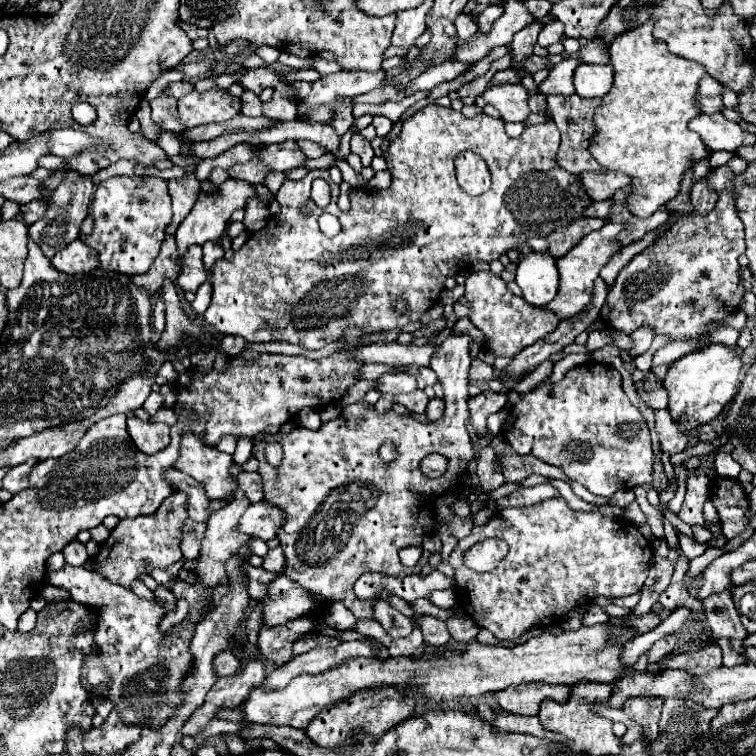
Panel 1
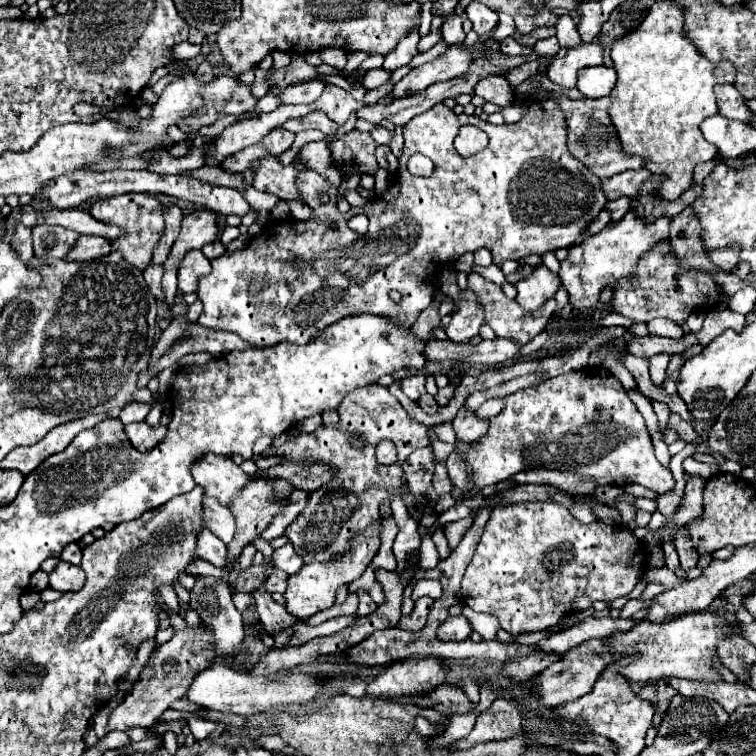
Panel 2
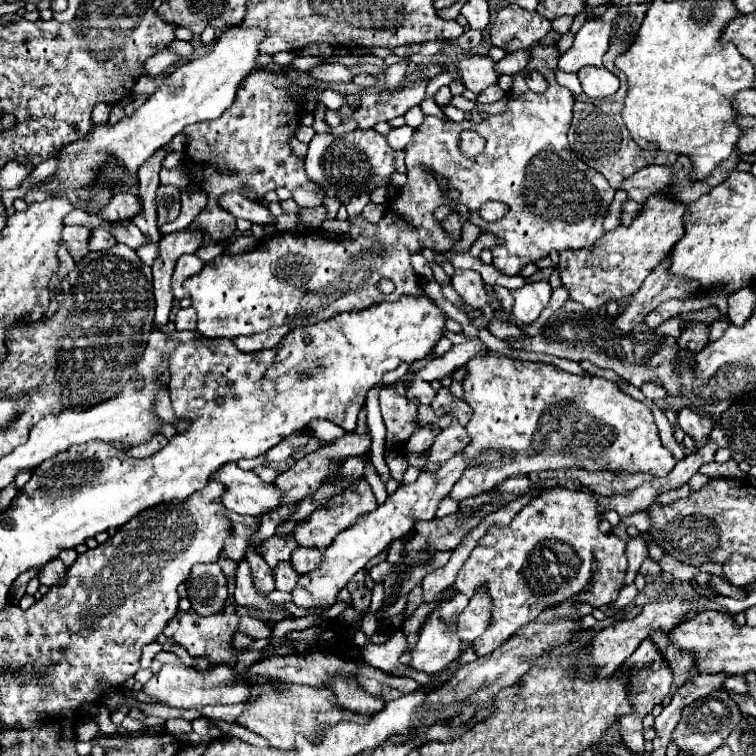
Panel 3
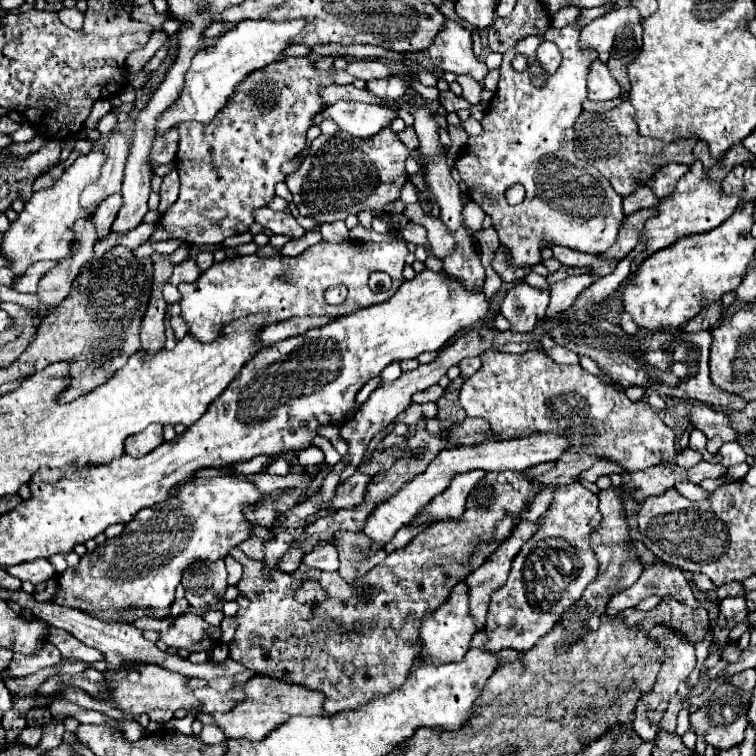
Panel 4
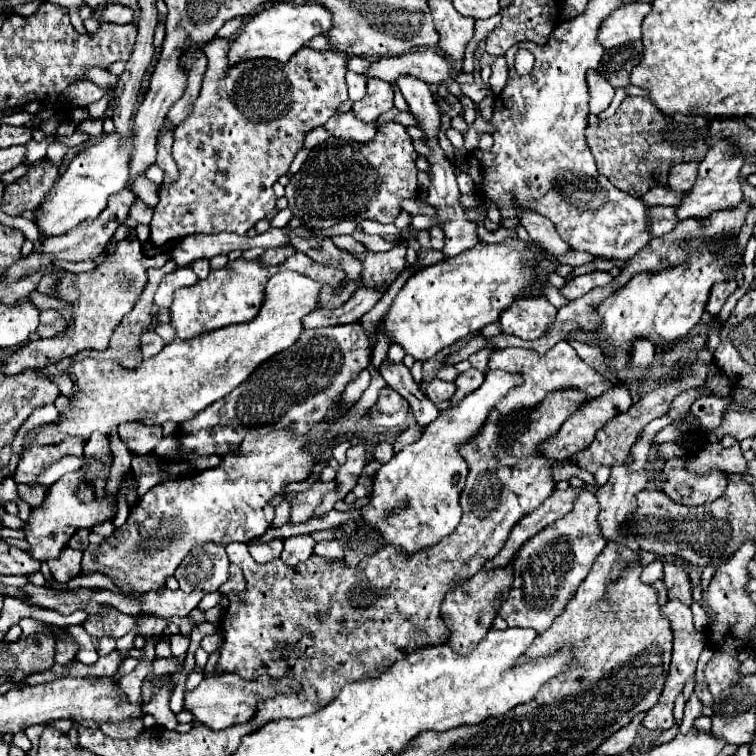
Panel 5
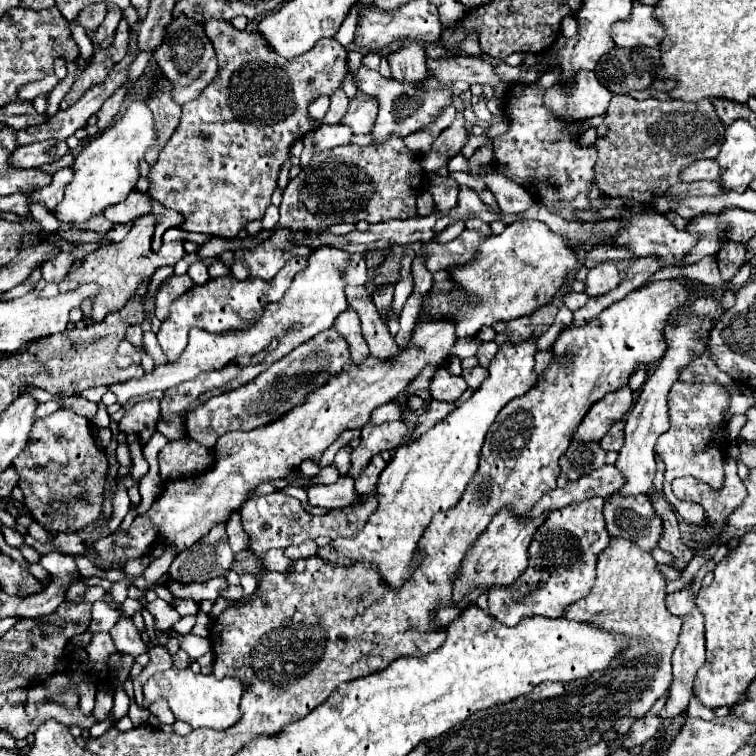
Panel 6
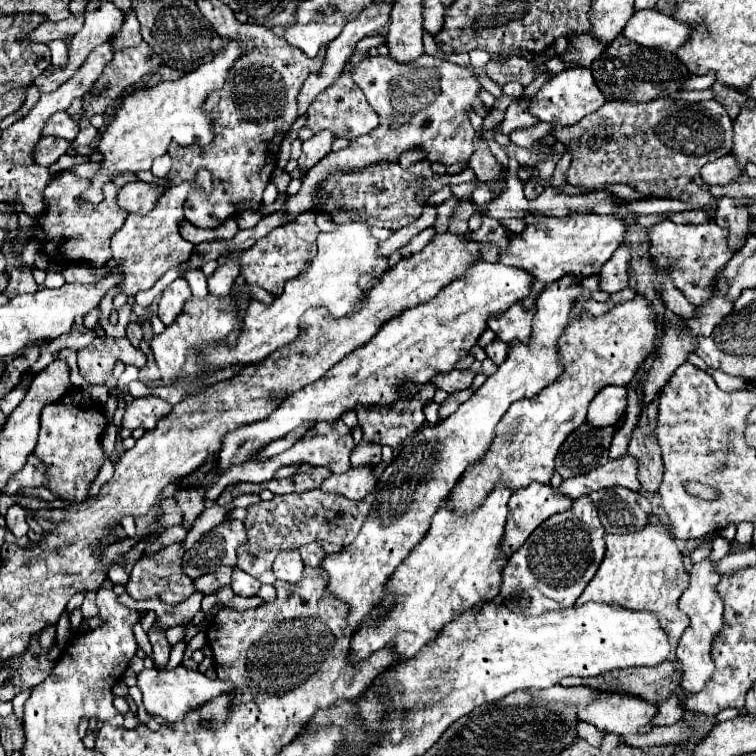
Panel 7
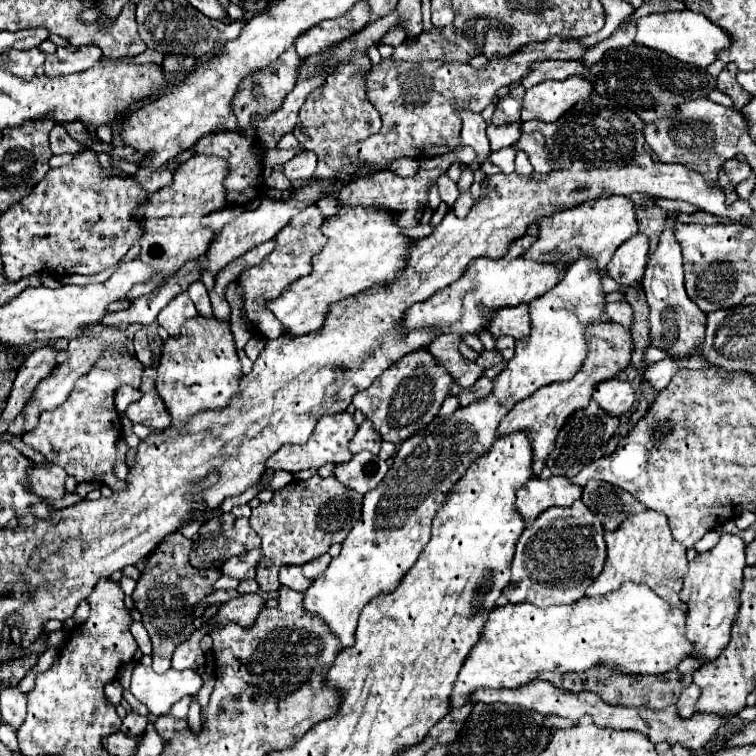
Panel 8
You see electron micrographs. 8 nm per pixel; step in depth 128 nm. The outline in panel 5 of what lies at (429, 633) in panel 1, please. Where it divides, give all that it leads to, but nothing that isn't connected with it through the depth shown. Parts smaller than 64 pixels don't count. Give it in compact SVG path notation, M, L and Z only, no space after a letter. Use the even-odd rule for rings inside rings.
M568 488L564 492L556 490L534 512L524 516L518 522L518 526L514 526L514 530L512 530L508 542L504 544L504 548L492 560L488 560L488 564L484 564L484 570L506 568L526 540L530 540L534 534L538 534L540 530L544 530L546 526L550 526L552 522L556 522L558 518L568 514L568 510L572 510L576 490L580 490L580 488Z

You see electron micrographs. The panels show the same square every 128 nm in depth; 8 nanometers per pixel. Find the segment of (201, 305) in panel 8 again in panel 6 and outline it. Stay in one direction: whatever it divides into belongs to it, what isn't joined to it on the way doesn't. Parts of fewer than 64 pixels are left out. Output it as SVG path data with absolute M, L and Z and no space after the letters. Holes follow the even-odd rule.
M194 262L192 266L190 266L190 270L188 270L188 276L194 280L194 284L204 284L204 282L208 282L208 268L206 268L206 264L204 262Z

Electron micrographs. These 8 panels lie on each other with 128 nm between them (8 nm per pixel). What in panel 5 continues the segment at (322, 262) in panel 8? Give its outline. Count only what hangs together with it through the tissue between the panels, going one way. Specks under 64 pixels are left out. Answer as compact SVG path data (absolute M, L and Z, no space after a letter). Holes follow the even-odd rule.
M280 270L270 278L266 286L264 306L250 322L224 326L192 340L174 338L154 358L144 360L134 370L122 368L114 360L76 360L68 368L74 384L70 410L60 412L58 420L42 424L28 432L22 448L16 452L18 458L22 458L34 444L58 446L70 436L88 442L96 430L110 438L112 430L124 422L140 422L152 426L164 422L182 424L186 420L192 420L200 410L208 408L212 402L238 388L260 362L296 342L304 330L300 320L316 310L316 298L320 290L320 282L314 282L292 270Z

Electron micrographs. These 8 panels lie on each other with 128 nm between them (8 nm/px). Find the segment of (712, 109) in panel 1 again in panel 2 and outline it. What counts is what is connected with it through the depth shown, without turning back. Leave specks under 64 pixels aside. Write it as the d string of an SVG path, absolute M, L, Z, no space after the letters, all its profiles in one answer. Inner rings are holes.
M718 84L714 88L714 94L716 94L718 110L726 118L730 118L730 120L742 120L742 122L746 122L746 120L752 118L752 112L746 108L744 98L738 94L738 90L732 84Z

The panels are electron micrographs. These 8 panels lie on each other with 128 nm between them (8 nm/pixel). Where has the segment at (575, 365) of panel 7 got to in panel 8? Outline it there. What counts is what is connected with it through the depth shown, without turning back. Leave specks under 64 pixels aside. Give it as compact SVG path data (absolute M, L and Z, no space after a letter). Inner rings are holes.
M608 320L608 322L590 324L584 332L584 338L588 344L588 354L586 354L582 368L574 374L574 378L566 380L566 382L554 382L552 386L544 386L544 388L536 390L536 394L532 394L530 398L516 402L516 406L500 422L500 430L498 430L500 438L506 434L512 434L512 432L528 432L530 434L530 440L532 440L532 476L540 476L542 468L546 466L548 456L554 450L556 436L558 436L560 428L564 426L564 422L572 414L576 414L578 410L584 410L584 406L588 406L594 386L604 382L604 380L616 378L616 374L622 372L632 360L632 352L634 352L632 332L618 322Z

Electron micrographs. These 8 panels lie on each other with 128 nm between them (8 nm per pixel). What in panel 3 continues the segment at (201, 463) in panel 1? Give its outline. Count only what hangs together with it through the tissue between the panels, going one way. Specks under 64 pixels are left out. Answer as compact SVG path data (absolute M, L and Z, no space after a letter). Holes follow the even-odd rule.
M234 462L220 466L210 480L216 480L224 486L220 500L228 510L238 514L258 516L262 510L276 508L282 500L282 492L274 484L262 482L252 470L240 470Z

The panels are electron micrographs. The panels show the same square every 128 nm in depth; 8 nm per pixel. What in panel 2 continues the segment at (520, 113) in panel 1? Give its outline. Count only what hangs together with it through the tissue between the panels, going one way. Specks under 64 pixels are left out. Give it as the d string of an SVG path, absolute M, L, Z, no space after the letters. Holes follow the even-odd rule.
M490 76L490 78L480 80L474 86L474 94L484 98L490 104L500 106L500 108L510 106L512 100L514 100L514 90L510 88L510 84L504 76Z

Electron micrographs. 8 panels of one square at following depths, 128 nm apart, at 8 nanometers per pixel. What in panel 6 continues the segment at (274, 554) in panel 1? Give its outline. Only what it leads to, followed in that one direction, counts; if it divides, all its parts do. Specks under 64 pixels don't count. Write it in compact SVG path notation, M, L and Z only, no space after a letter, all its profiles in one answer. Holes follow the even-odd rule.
M536 338L528 340L526 344L500 346L498 354L488 366L490 376L482 382L482 386L472 394L470 400L450 412L418 440L398 446L394 458L378 478L376 512L368 518L366 526L356 536L330 542L328 550L334 550L336 554L330 552L328 556L324 556L324 560L336 562L340 566L360 560L372 562L378 566L384 582L392 588L400 588L406 580L410 580L415 568L421 563L421 560L414 561L412 558L418 550L422 532L428 528L436 512L446 512L458 504L468 480L476 472L480 446L484 444L488 426L512 398L522 396L526 394L526 390L534 388L538 380L536 374L542 374L554 362L552 348L538 352L536 350Z

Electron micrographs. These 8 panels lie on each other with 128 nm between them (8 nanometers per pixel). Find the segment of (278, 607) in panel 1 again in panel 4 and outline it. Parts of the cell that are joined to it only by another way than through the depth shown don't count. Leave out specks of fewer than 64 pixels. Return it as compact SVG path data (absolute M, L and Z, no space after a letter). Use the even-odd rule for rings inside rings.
M534 434L532 438L486 440L486 442L480 442L476 446L460 446L460 448L442 450L422 474L414 476L394 496L380 502L370 512L370 516L362 528L362 532L372 540L368 556L374 556L378 550L382 550L402 526L408 526L410 522L414 522L420 516L420 512L426 508L426 504L430 504L432 498L442 494L444 488L448 488L448 484L452 482L452 478L456 474L470 472L476 468L488 470L488 472L490 470L528 470L528 468L542 464L542 462L556 462L566 452L566 448L568 448L568 444L566 444L564 434Z

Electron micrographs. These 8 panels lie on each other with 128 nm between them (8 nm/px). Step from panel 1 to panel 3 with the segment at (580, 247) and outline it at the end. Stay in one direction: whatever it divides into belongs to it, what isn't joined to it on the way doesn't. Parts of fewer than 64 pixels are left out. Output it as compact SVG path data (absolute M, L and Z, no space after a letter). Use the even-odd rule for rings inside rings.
M660 192L642 204L640 214L636 214L630 226L620 224L616 230L604 232L604 236L588 250L560 252L560 278L570 294L570 300L580 302L586 310L598 310L608 300L620 302L638 292L644 278L672 252L672 246L682 238L684 212L684 204L672 202L664 192Z

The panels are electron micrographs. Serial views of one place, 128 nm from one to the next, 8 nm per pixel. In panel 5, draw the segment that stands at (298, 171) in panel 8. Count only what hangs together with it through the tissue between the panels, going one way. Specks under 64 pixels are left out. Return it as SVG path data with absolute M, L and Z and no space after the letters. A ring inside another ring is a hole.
M352 110L332 116L326 122L326 128L336 138L352 138L356 142L368 142L376 134L376 122L362 122Z

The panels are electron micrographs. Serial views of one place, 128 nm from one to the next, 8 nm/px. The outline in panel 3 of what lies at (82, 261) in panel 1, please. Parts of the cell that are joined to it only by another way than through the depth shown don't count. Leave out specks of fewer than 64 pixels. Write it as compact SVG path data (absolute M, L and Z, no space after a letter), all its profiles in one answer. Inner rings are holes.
M100 226L90 232L88 250L110 250L110 246L114 246L114 244L116 244L116 240L108 234L108 226Z

